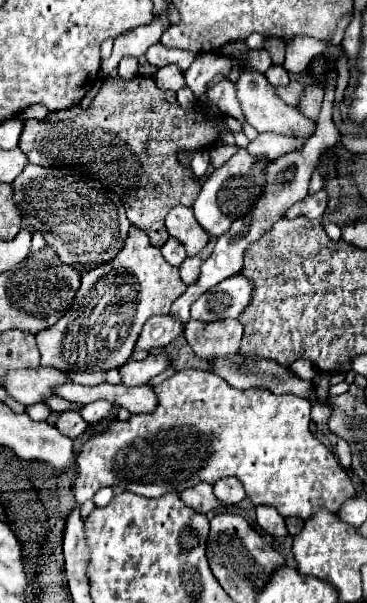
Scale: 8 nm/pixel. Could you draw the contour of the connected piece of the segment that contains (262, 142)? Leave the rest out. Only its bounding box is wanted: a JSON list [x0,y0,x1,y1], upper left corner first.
[247,132,297,160]

